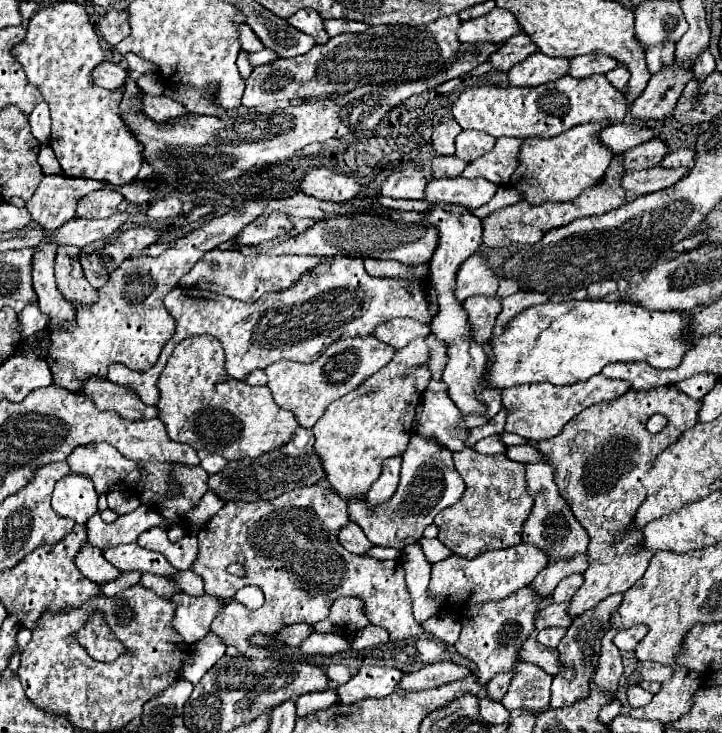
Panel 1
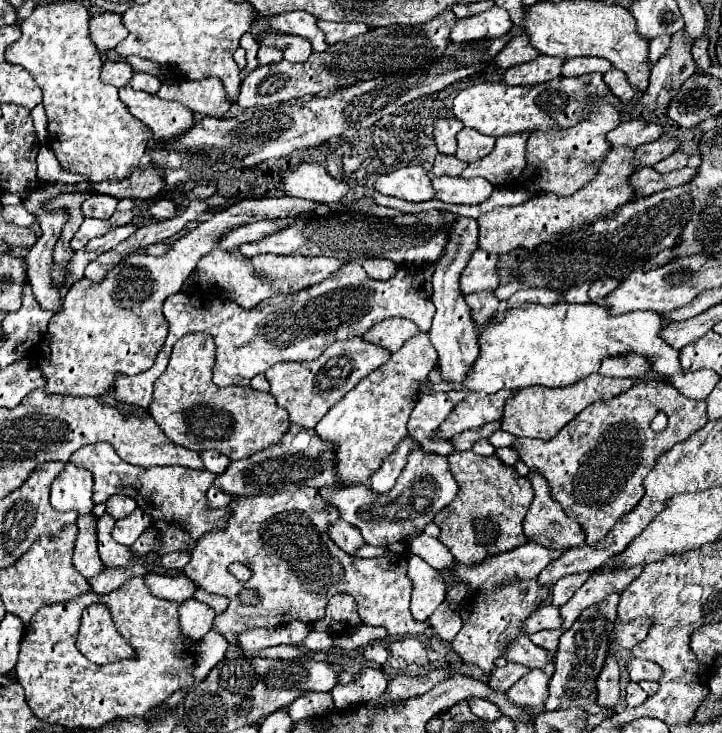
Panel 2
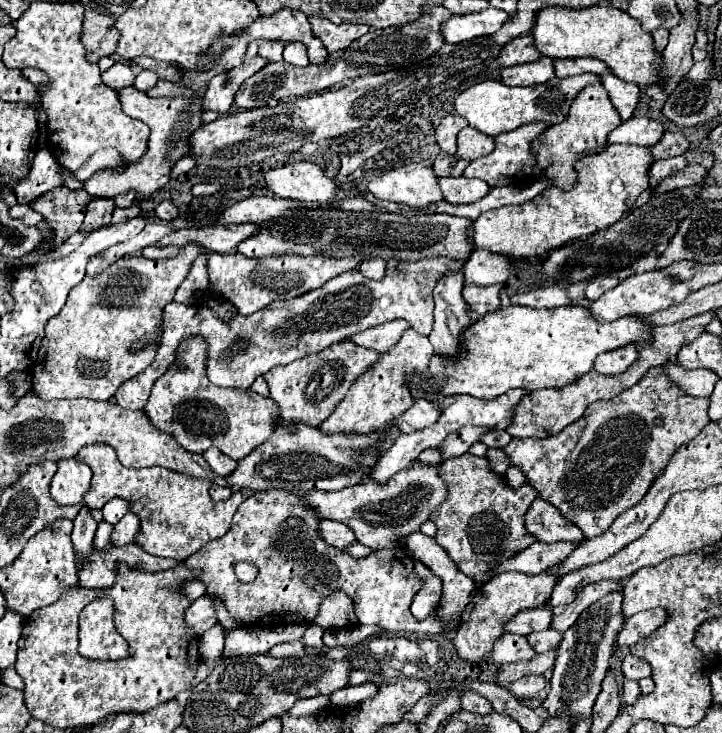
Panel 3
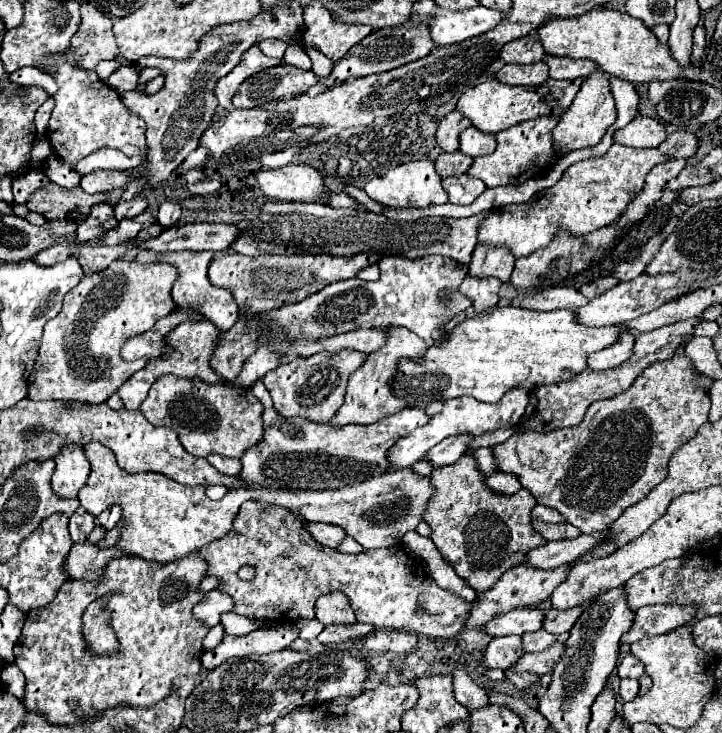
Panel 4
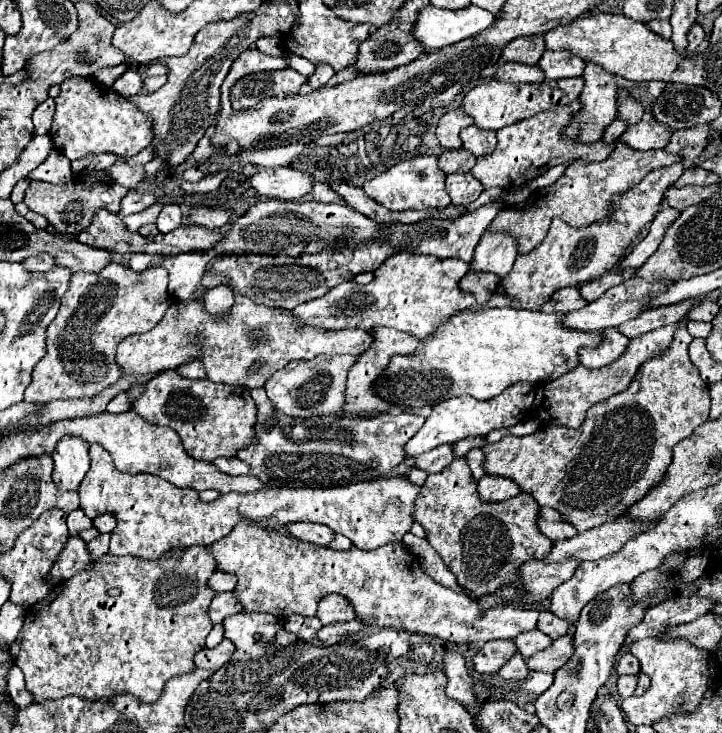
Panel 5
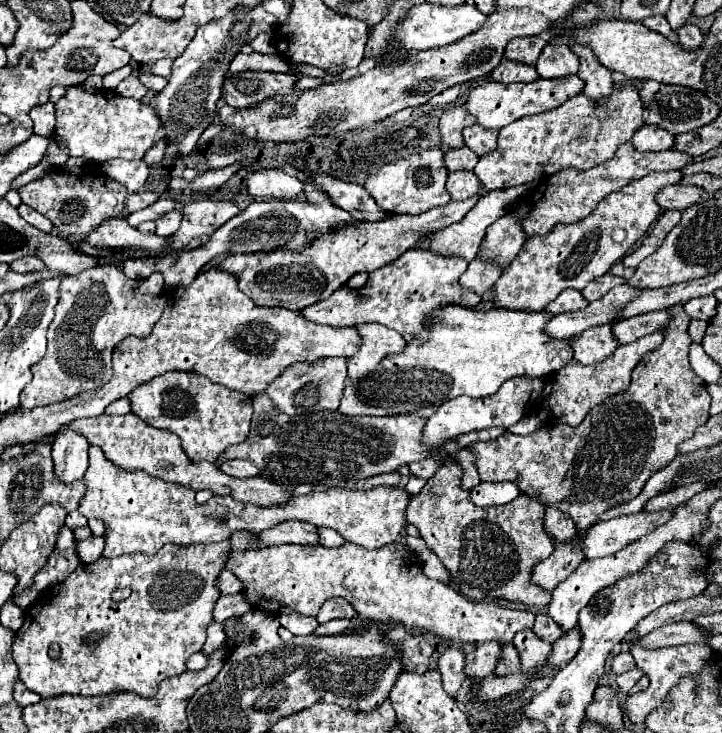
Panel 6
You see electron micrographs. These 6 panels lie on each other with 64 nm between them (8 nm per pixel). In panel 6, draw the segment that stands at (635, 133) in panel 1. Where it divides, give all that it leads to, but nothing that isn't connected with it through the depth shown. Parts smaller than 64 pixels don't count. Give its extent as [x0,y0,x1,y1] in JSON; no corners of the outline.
[632,126,674,152]

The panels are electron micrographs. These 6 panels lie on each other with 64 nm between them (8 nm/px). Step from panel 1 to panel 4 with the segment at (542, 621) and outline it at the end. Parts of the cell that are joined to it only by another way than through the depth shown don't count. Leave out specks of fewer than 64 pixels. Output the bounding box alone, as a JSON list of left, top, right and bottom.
[486,608,544,638]

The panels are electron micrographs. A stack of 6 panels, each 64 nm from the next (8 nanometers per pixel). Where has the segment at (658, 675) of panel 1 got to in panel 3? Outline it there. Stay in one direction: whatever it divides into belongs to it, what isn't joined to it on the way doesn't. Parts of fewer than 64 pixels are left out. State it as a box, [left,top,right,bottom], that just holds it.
[622,654,650,680]

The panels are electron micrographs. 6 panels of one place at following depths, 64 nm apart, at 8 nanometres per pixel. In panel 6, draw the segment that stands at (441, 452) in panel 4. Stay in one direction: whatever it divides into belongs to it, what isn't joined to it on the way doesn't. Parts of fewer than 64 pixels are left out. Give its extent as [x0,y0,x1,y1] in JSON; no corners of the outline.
[408,458,438,480]

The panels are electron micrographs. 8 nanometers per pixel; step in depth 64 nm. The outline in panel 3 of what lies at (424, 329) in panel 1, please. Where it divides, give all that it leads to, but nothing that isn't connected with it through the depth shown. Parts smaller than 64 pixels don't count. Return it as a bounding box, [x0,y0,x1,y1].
[348,320,410,352]

